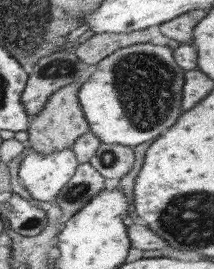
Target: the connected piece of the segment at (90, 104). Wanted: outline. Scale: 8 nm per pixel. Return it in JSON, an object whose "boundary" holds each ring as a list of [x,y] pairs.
{"boundary":[[[150,43],[132,44],[111,52],[95,64],[92,74],[80,83],[77,89],[78,106],[89,124],[89,130],[101,143],[129,147],[160,136],[168,126],[174,124],[176,116],[180,114],[180,90],[184,82],[184,71],[173,59],[173,50],[167,46],[154,46]]]}

